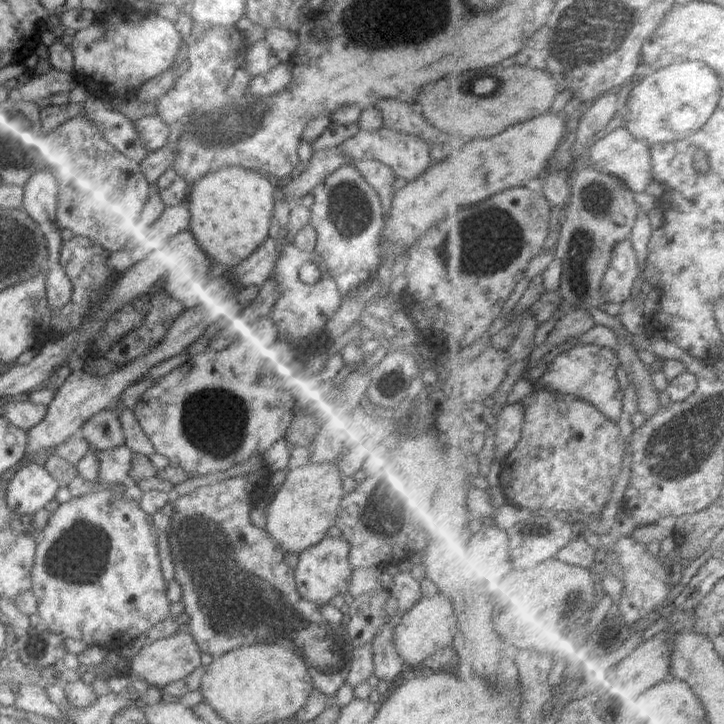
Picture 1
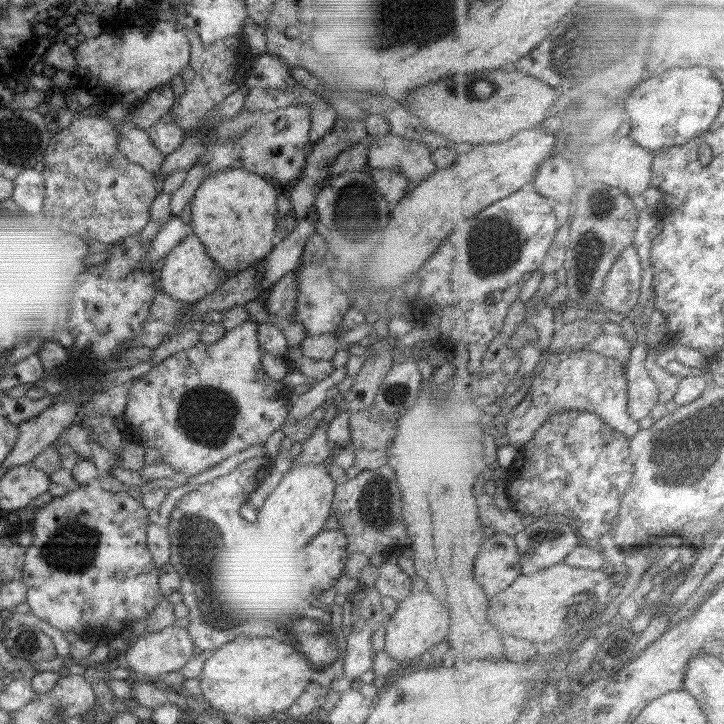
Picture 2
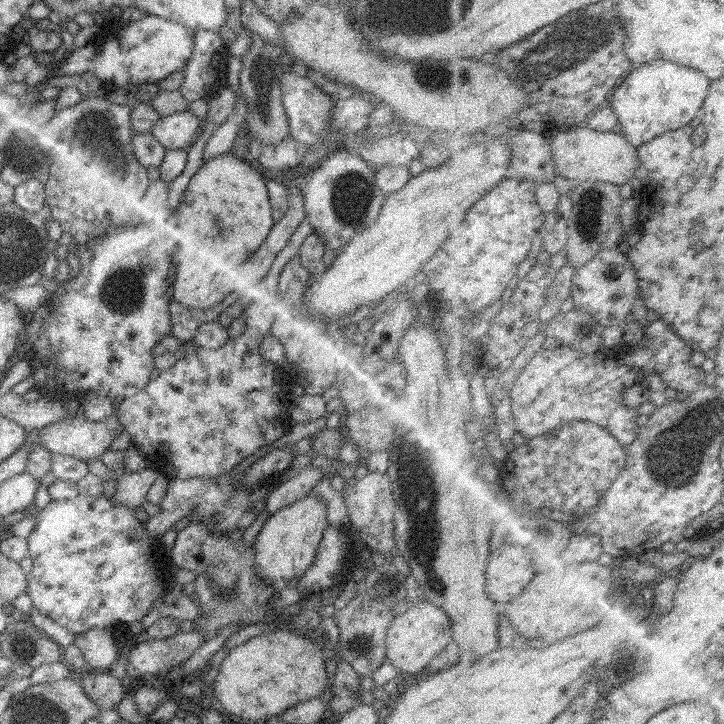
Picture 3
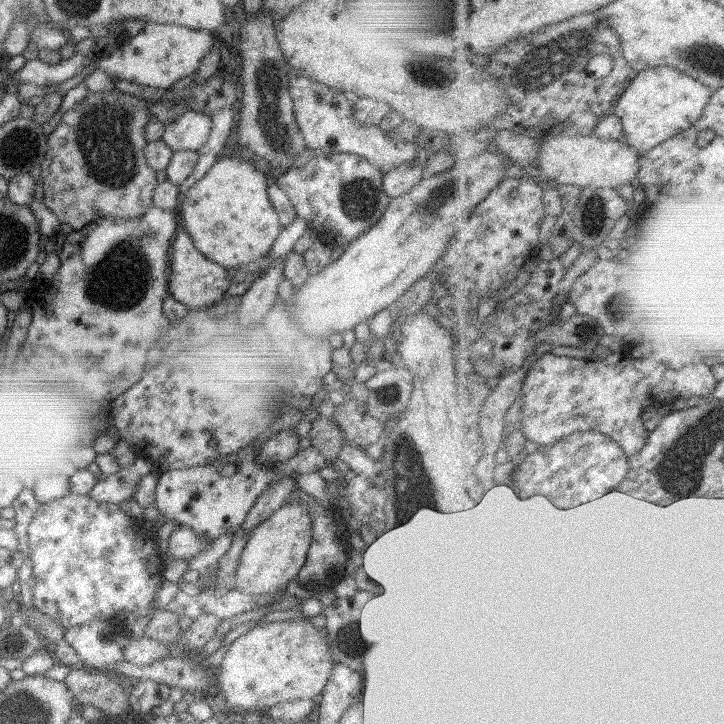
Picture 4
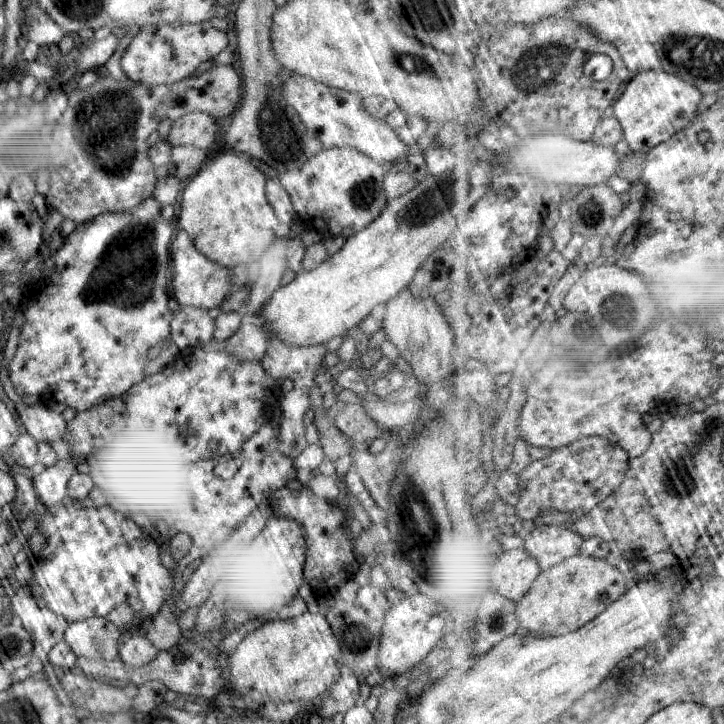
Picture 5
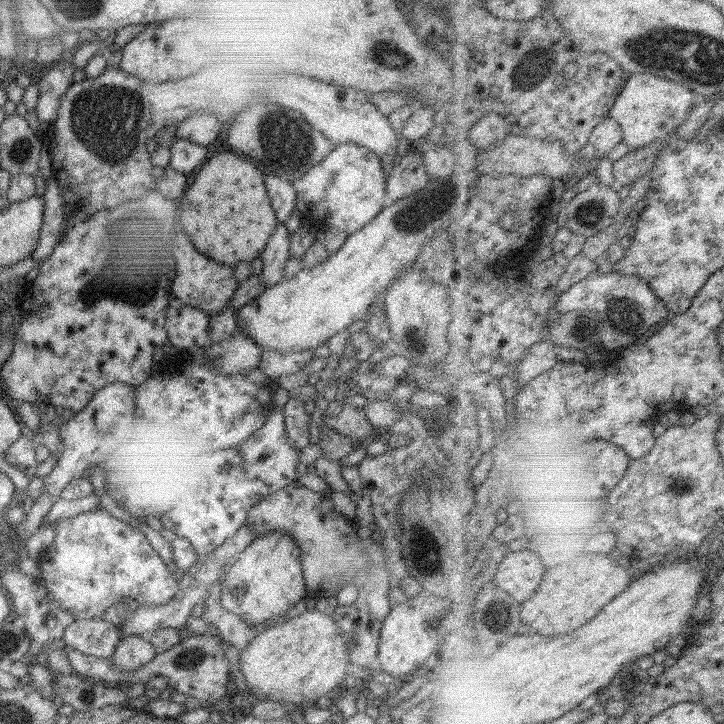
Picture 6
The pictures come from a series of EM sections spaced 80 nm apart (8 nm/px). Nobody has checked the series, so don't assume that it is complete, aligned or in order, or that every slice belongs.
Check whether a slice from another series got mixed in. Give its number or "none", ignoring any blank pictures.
none

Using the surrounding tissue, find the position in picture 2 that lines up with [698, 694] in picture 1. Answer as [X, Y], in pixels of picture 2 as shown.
[705, 700]

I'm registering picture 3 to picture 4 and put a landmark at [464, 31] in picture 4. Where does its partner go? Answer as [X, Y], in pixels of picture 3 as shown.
[458, 26]

